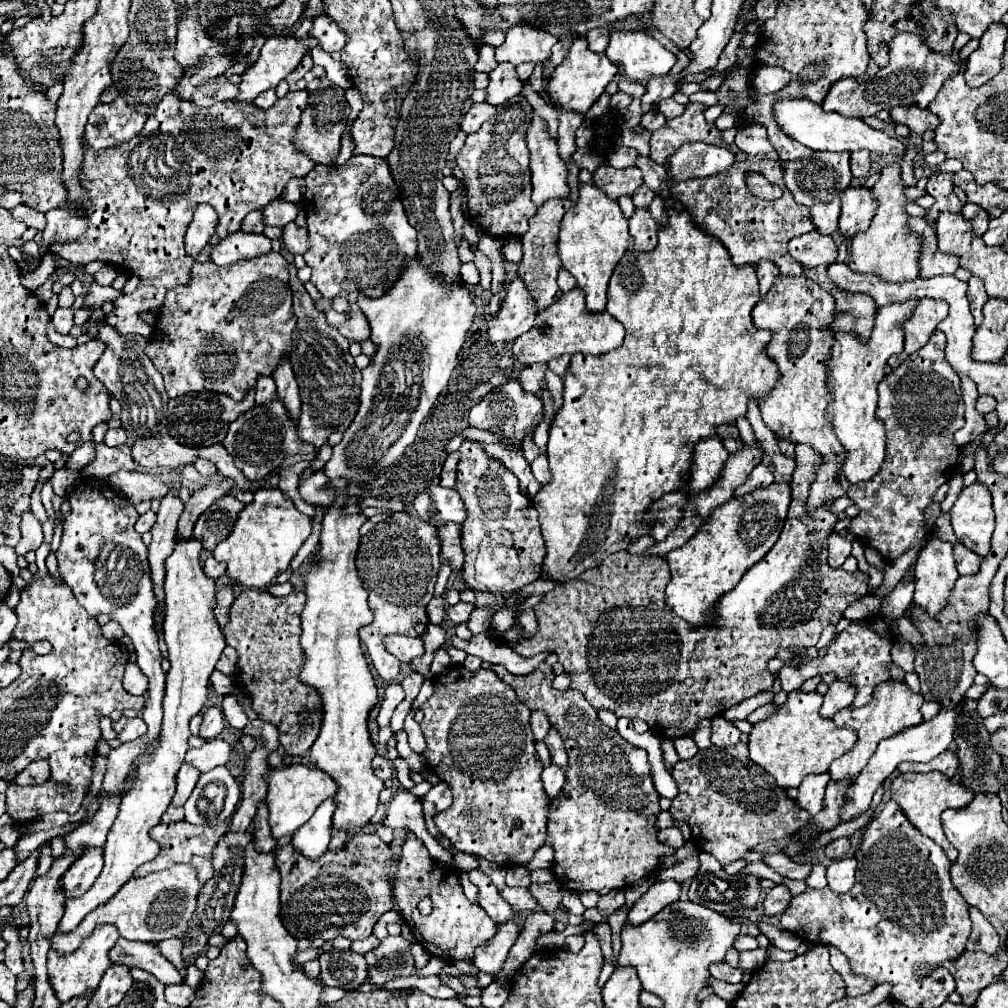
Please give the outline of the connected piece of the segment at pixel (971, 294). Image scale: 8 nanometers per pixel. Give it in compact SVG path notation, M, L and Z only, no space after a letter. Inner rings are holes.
M971 277L969 279L969 289L967 289L967 297L969 297L969 303L971 303L971 313L975 317L975 325L979 325L983 321L983 305L985 301L989 299L987 297L987 291L985 291L985 285L979 277Z

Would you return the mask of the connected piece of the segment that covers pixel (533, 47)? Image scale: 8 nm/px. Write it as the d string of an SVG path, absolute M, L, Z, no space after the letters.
M511 27L503 45L495 49L497 63L543 63L551 57L551 47L557 43L553 35L545 31L535 31L535 27Z

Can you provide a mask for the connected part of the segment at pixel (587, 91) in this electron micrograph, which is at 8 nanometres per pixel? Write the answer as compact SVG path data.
M577 35L571 49L569 49L569 55L563 59L561 65L555 67L555 71L549 77L549 83L547 83L549 101L555 109L575 111L575 113L585 115L617 73L619 73L617 65L611 63L605 53L589 51L587 43L583 43L583 37Z

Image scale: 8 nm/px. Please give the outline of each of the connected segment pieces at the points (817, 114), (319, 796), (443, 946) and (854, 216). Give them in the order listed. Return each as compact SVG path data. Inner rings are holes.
M807 97L777 99L773 103L773 117L785 135L789 135L791 139L815 151L849 151L851 153L851 151L867 149L867 151L877 151L877 153L891 153L897 157L905 153L905 145L899 139L889 137L883 131L871 129L867 123L863 123L857 117L843 117L839 113L827 113L823 111L821 105L813 103Z
M287 765L281 769L269 767L265 773L267 781L267 807L269 807L269 827L271 835L275 839L283 835L293 835L303 823L309 821L309 817L315 813L315 809L329 797L335 797L337 783L323 773L321 769L307 767L307 765Z
M411 833L403 845L403 857L397 861L397 877L393 881L397 909L403 921L409 925L413 937L427 949L427 953L445 959L449 965L453 965L459 959L473 963L471 955L475 947L479 943L485 943L485 939L491 939L491 935L495 935L497 925L479 905L471 903L463 895L459 873L455 869L437 867L433 863L435 861L429 857L423 841ZM425 895L433 901L433 911L427 917L423 917L417 909L417 903Z
M847 187L841 193L841 217L839 231L843 237L853 237L855 233L869 227L875 215L875 195L867 187Z

